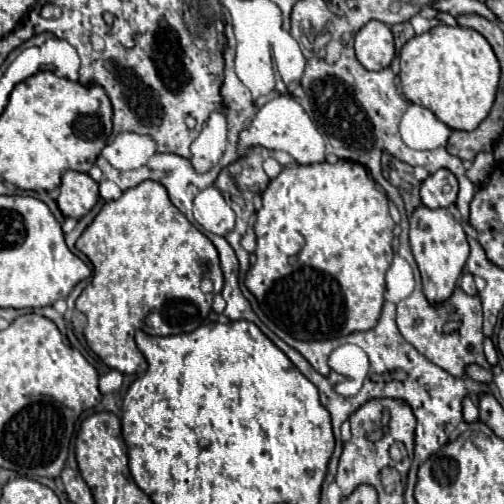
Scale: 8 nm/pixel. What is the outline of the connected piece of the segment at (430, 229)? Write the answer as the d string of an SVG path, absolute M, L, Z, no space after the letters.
M420 205L410 215L410 247L422 275L426 299L430 301L430 305L446 303L456 289L456 281L470 253L462 225L454 221L448 209L428 209Z

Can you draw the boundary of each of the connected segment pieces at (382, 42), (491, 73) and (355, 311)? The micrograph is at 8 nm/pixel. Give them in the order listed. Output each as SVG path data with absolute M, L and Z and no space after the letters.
M382 21L366 23L354 37L354 49L358 61L368 71L386 69L396 55L394 35Z
M438 25L412 37L400 51L404 97L428 107L450 129L474 131L490 113L500 79L500 65L490 43L474 29Z
M328 161L316 163L316 165L288 165L280 171L280 175L276 179L270 181L270 185L266 187L266 191L262 193L262 209L256 213L256 239L258 239L258 247L254 251L254 263L246 275L246 287L250 289L250 293L258 299L260 309L288 335L302 339L302 341L310 341L310 339L330 339L330 337L338 337L338 335L350 335L354 331L368 331L372 329L378 319L380 319L380 311L384 305L384 291L386 291L386 283L384 283L384 275L390 267L390 261L394 257L394 249L392 249L392 239L394 239L394 221L388 209L388 197L378 191L374 187L374 179L370 177L370 173L354 163L354 161L338 161L334 165L330 165Z

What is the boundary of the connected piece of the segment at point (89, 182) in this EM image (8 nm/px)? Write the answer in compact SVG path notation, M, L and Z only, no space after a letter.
M66 171L62 175L60 195L56 199L64 217L80 219L98 201L98 183L88 173Z

